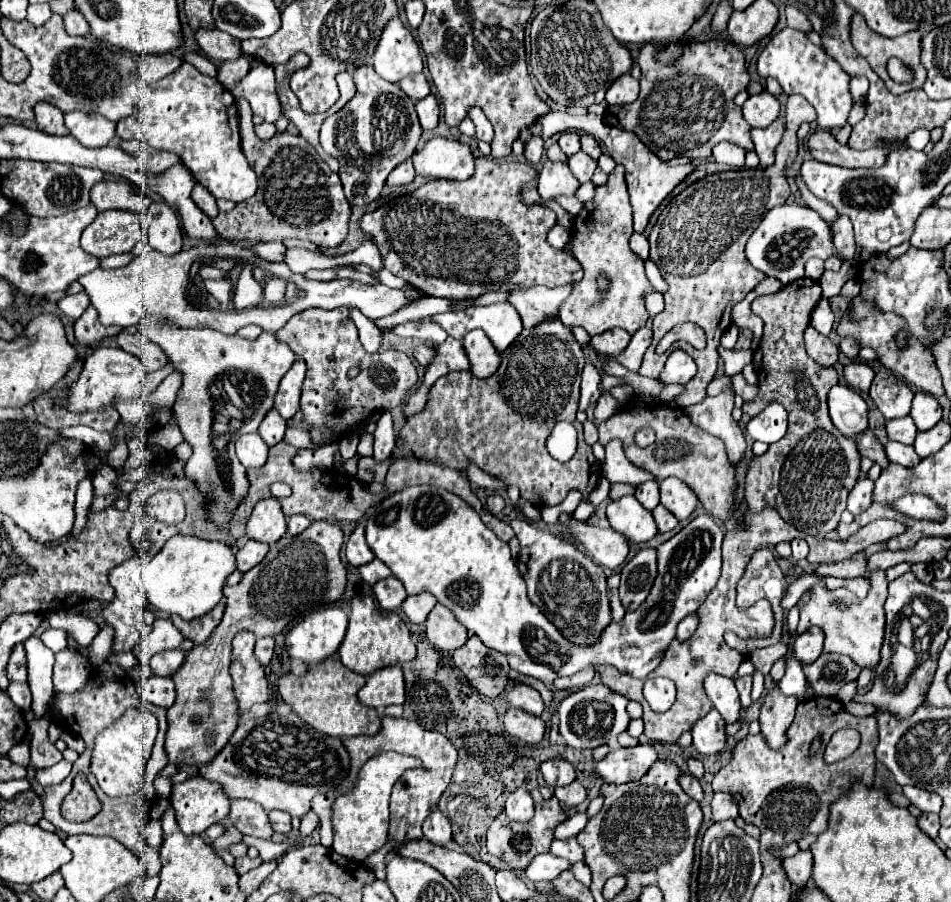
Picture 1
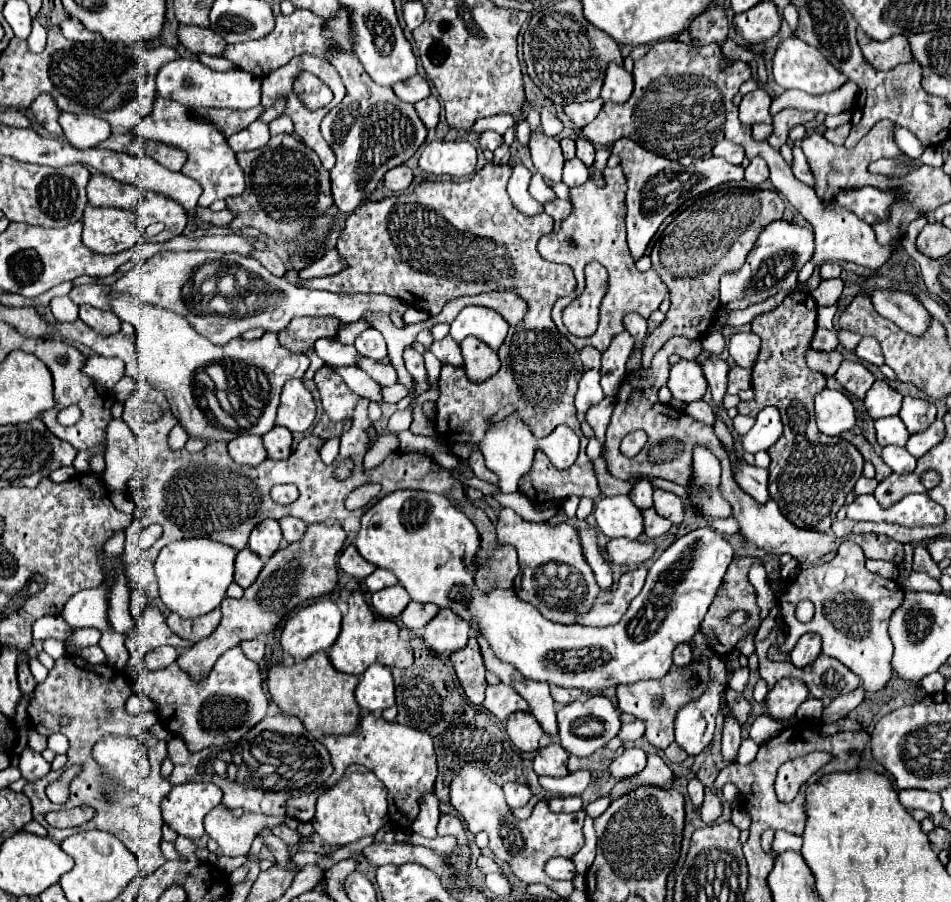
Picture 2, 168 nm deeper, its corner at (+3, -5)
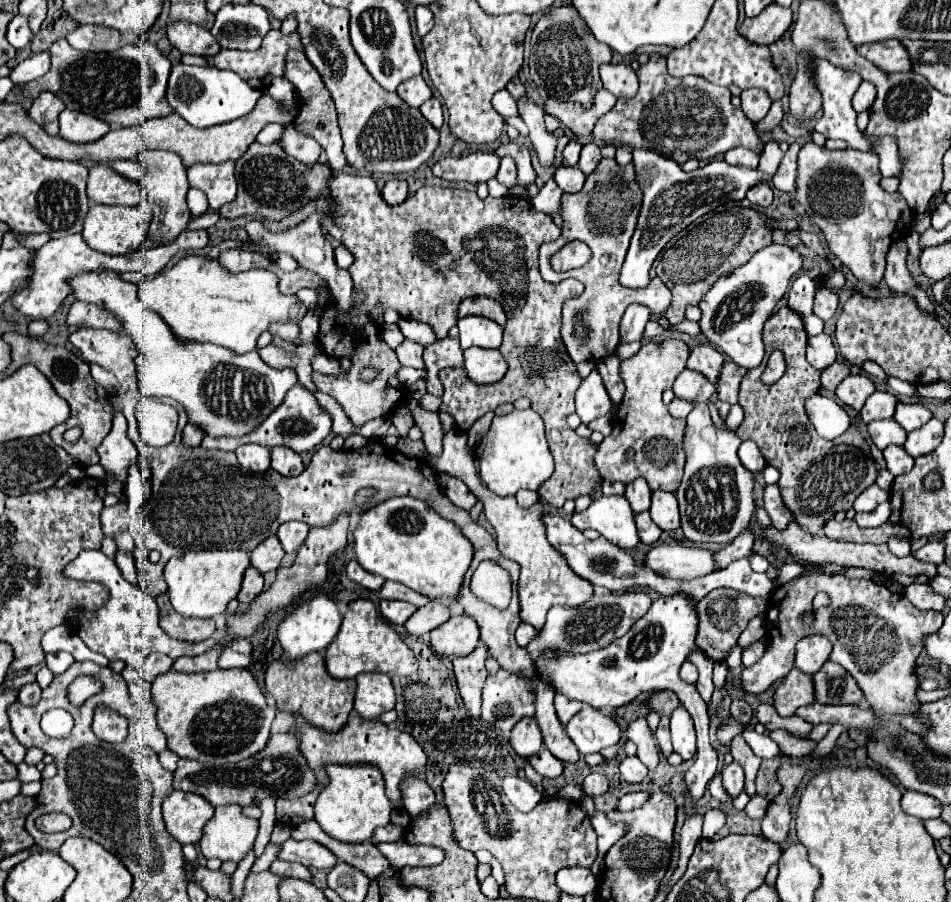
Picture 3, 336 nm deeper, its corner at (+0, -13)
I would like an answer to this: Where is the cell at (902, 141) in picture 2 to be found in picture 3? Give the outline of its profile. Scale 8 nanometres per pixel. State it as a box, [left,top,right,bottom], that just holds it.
[810,58,872,151]

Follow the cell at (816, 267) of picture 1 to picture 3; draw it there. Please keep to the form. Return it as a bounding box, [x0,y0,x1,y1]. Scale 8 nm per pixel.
[788,274,814,316]

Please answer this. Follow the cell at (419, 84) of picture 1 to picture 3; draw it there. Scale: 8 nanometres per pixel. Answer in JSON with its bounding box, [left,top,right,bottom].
[398,76,432,108]

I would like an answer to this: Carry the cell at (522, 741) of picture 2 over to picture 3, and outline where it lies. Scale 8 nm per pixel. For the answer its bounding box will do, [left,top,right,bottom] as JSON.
[510,718,542,758]

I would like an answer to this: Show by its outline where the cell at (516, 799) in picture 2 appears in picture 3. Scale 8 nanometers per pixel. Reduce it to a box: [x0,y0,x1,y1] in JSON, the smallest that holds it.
[502,776,542,812]

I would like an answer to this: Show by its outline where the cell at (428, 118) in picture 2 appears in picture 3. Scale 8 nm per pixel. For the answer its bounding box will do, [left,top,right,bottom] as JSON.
[420,98,442,130]

